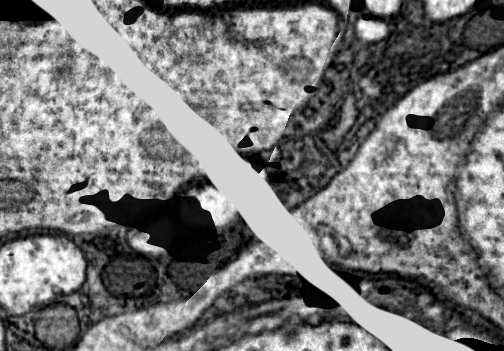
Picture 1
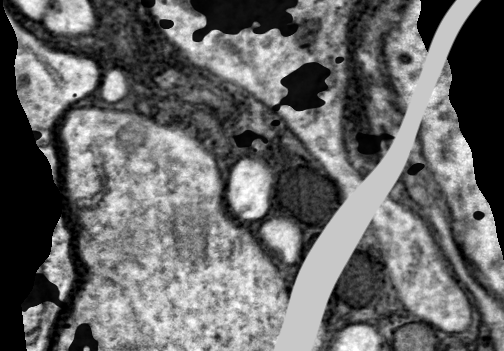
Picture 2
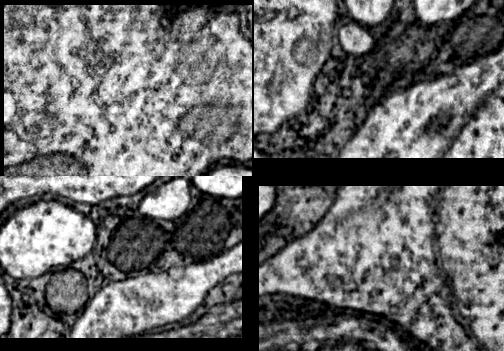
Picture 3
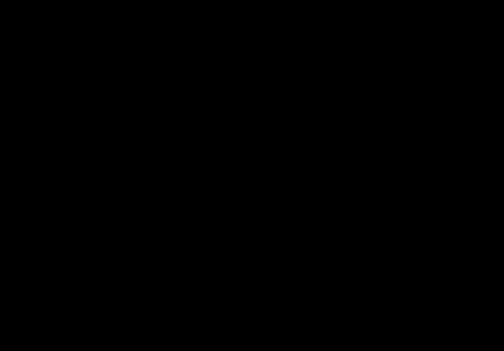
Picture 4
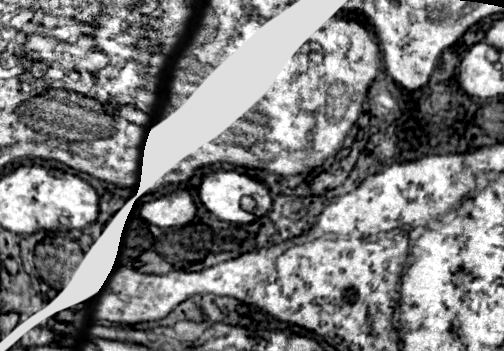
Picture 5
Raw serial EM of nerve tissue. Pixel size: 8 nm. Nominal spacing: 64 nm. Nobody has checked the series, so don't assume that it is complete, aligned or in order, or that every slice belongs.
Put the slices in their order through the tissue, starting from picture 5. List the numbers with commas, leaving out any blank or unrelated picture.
5, 3, 2, 1

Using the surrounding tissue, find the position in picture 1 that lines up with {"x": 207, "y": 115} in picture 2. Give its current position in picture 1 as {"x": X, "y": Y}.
{"x": 328, "y": 121}

